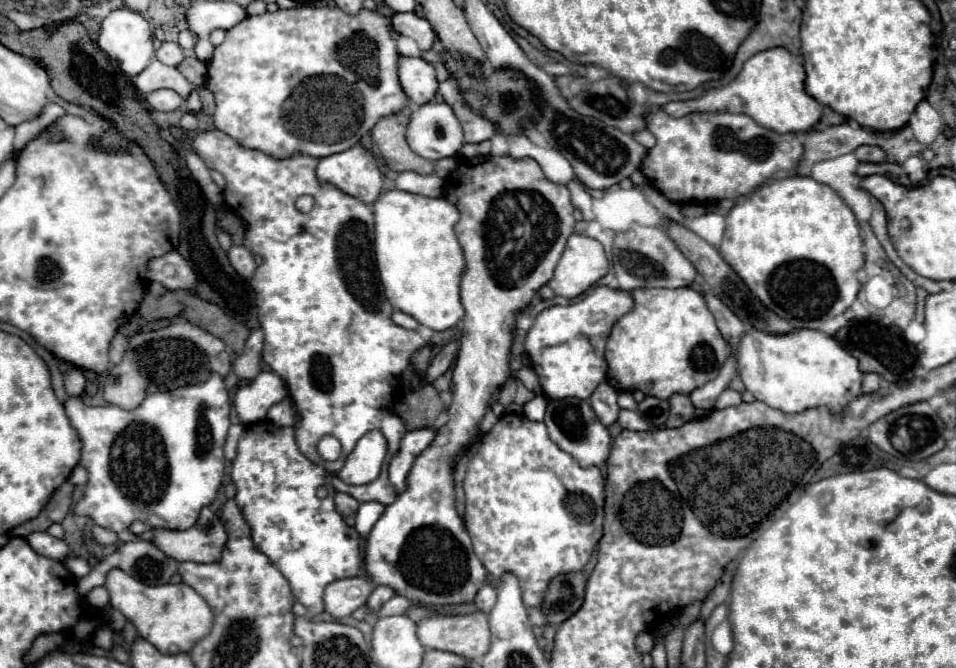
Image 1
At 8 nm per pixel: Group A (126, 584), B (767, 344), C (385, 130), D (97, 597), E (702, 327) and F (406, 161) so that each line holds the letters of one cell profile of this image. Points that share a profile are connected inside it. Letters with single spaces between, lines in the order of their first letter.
A
B
C F
D
E

